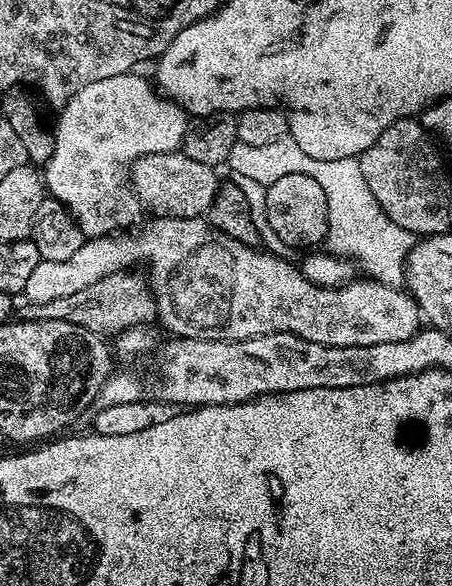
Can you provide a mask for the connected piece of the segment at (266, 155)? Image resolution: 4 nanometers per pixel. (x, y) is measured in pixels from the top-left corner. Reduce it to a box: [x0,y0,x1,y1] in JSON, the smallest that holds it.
[226,136,414,287]

